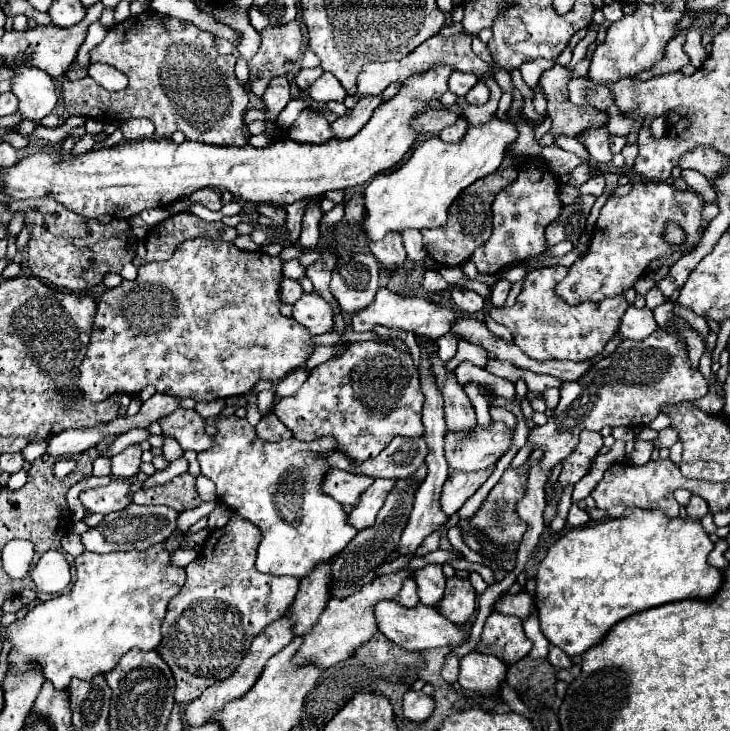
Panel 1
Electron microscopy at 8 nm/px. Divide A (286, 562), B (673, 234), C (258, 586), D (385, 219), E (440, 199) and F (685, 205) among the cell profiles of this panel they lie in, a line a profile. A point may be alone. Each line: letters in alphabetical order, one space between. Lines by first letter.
A
B
C
D E
F

